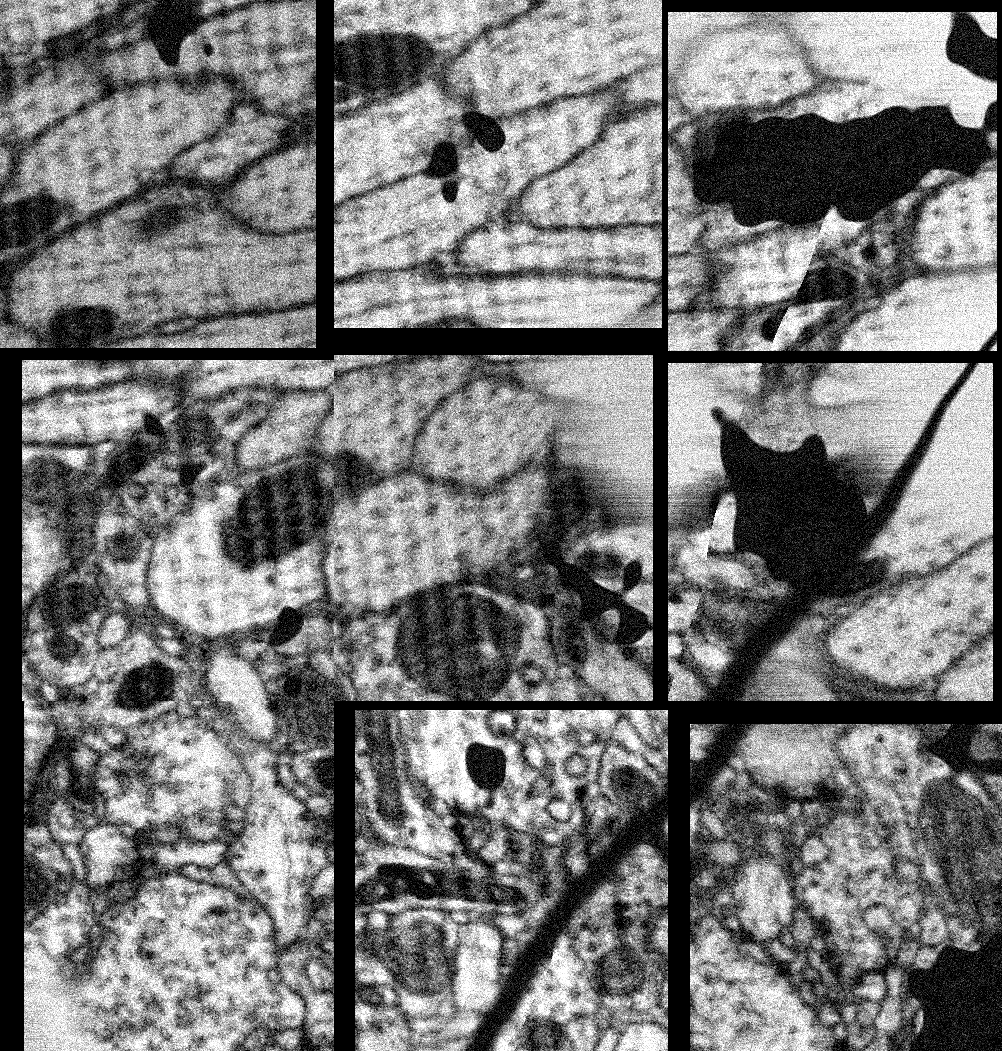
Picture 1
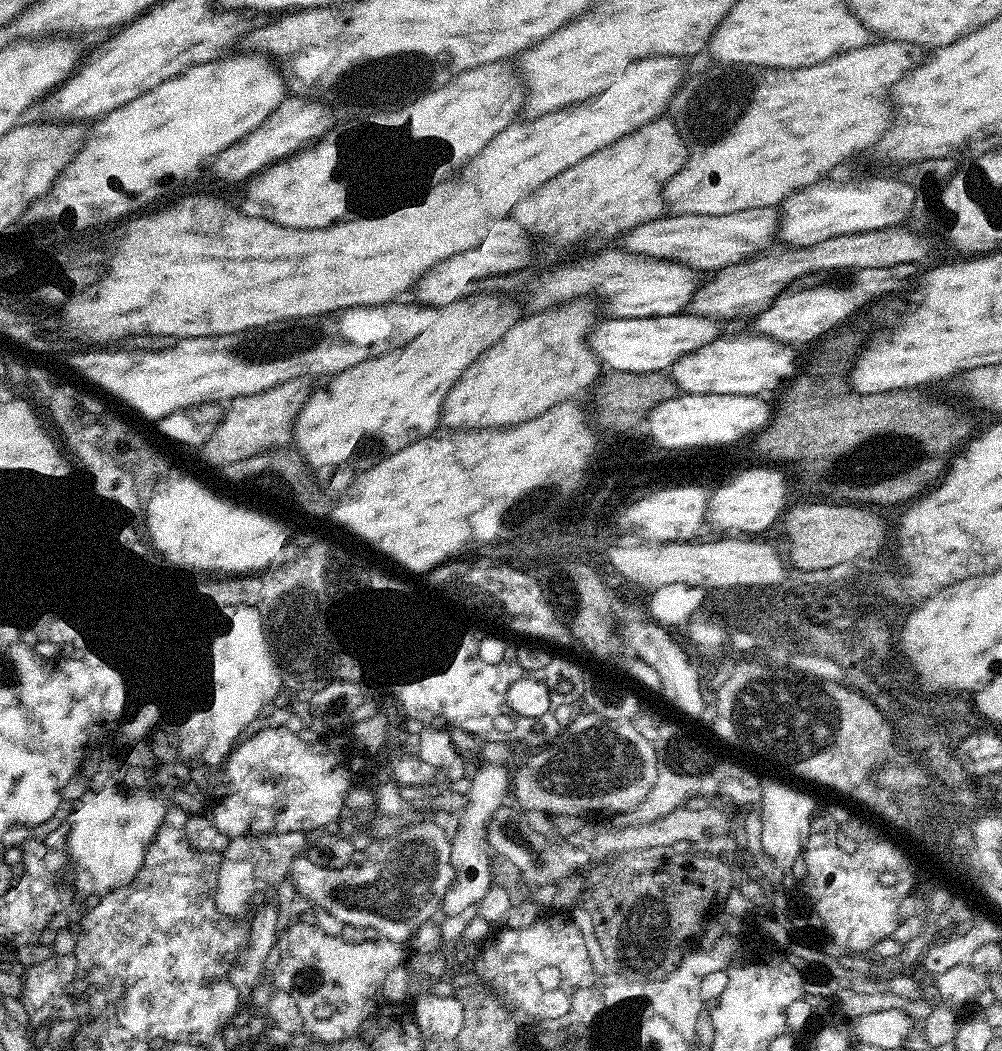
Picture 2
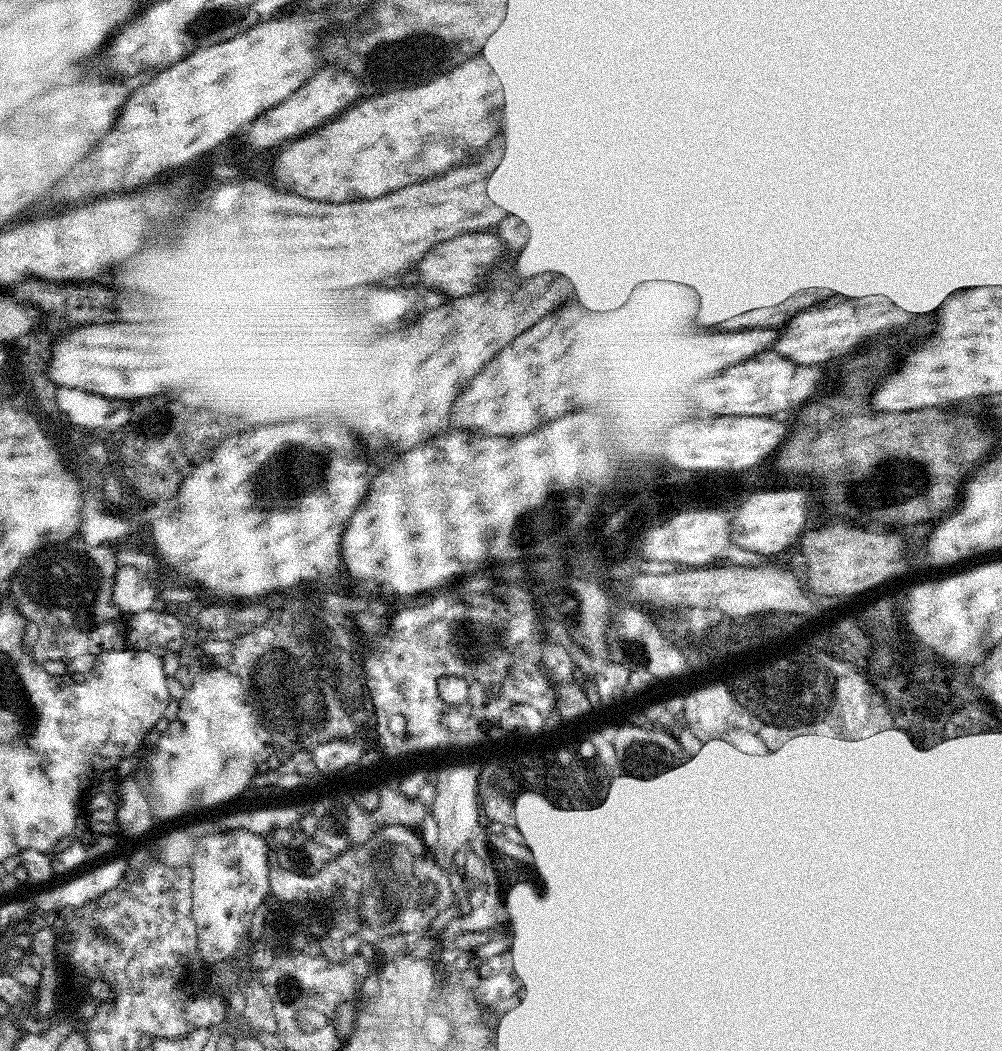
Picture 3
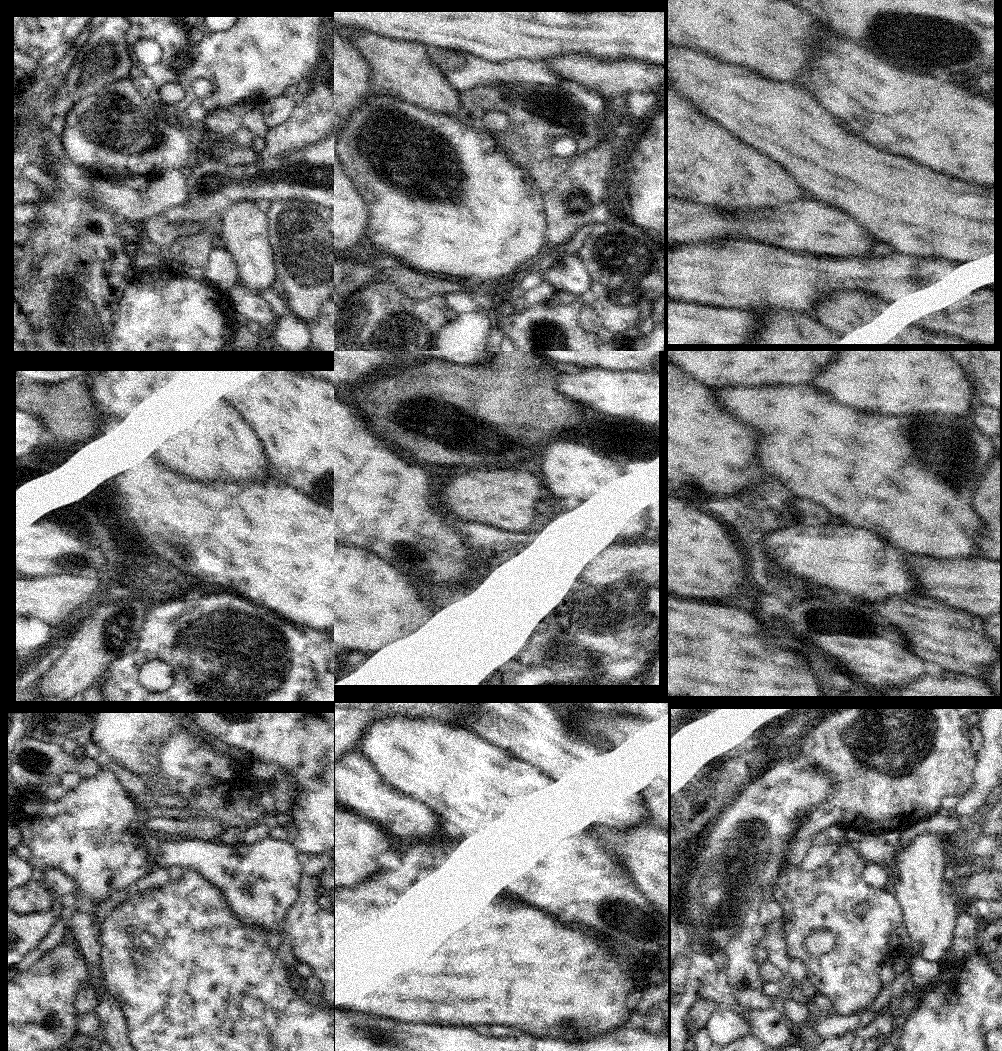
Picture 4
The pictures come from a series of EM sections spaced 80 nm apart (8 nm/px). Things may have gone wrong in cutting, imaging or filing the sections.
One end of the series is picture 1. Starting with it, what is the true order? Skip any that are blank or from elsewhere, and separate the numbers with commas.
1, 4, 2, 3

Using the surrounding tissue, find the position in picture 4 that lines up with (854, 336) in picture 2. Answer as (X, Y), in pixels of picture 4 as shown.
(808, 674)

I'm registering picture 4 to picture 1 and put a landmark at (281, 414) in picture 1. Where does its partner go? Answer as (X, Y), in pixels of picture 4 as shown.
(417, 64)

